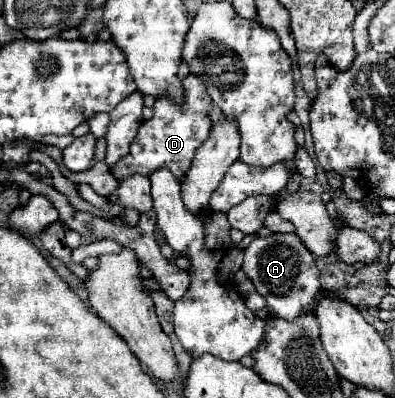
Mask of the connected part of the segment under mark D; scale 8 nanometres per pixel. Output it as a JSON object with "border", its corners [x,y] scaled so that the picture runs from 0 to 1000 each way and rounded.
{"border":[[[478,186],[463,201],[463,251],[438,256],[438,246],[428,246],[423,236],[413,236],[408,246],[392,251],[387,296],[367,302],[352,317],[352,332],[347,332],[342,352],[332,357],[327,387],[316,397],[301,397],[296,412],[286,412],[281,437],[296,452],[311,452],[311,447],[337,442],[337,437],[382,442],[387,432],[423,422],[423,427],[433,427],[433,437],[443,447],[463,452],[484,407],[489,407],[499,372],[534,337],[534,296],[529,296],[534,266],[539,266],[539,256],[534,256],[529,236],[519,231],[519,216],[504,206],[504,196]]]}

